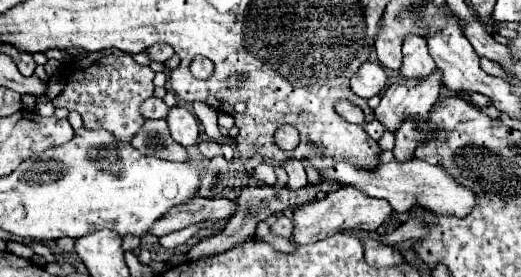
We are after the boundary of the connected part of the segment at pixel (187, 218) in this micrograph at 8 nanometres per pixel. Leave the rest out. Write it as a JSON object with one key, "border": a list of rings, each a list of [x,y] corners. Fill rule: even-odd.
{"border":[[[192,196],[188,204],[178,204],[176,208],[168,210],[148,232],[154,236],[164,236],[170,232],[176,232],[186,226],[194,226],[204,220],[224,220],[234,216],[238,208],[238,202],[232,202],[228,198],[202,198],[202,196]]]}

